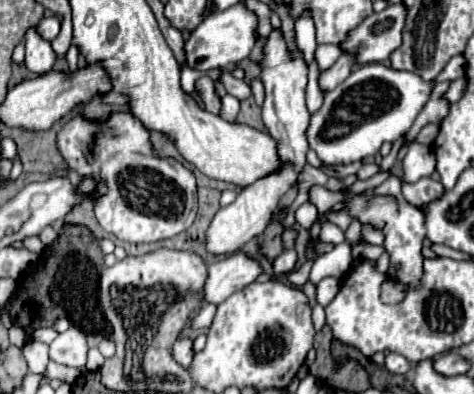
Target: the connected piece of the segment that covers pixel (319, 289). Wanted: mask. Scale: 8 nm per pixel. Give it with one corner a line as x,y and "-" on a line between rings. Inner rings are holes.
324,278
318,286
316,286
316,298
320,306
328,306
330,300
338,294
340,290
340,280
338,278

